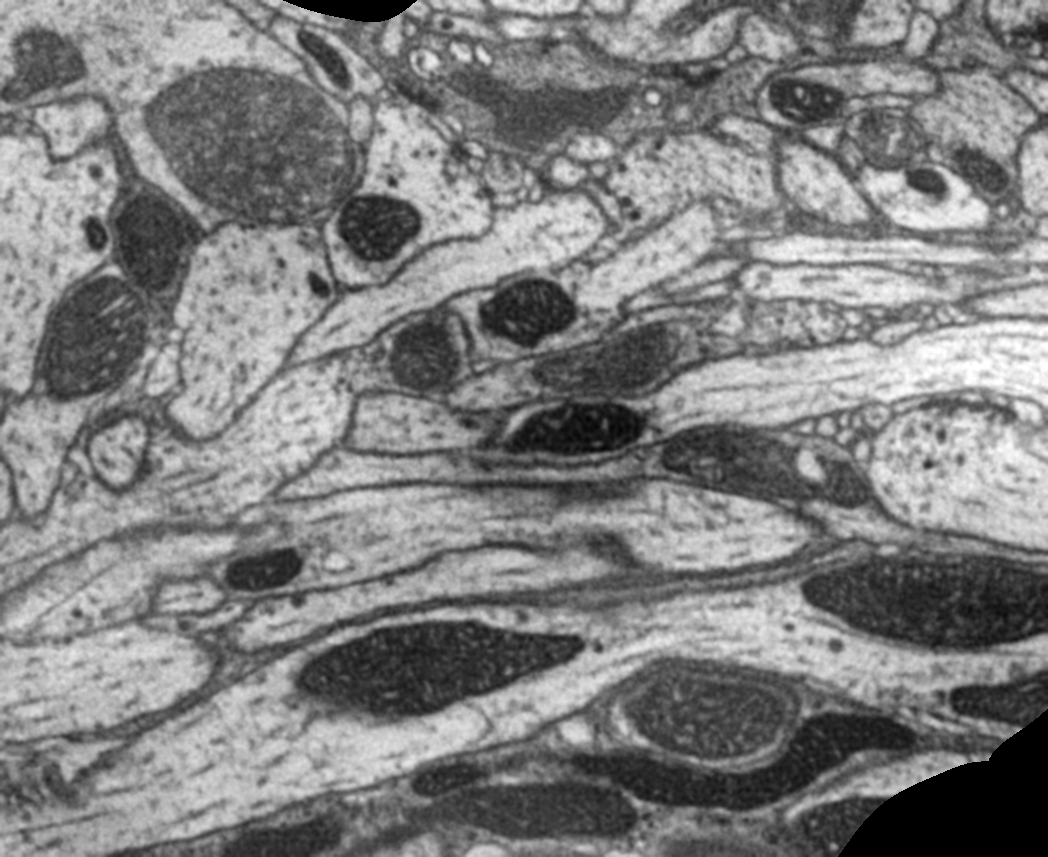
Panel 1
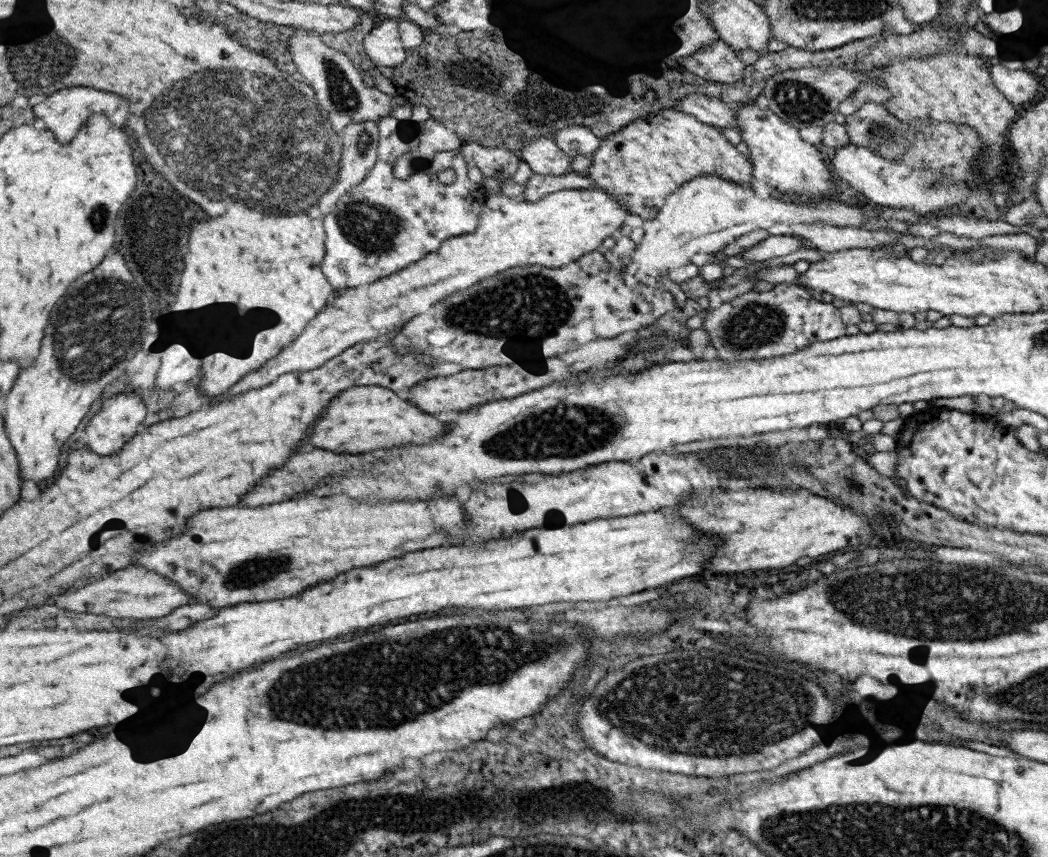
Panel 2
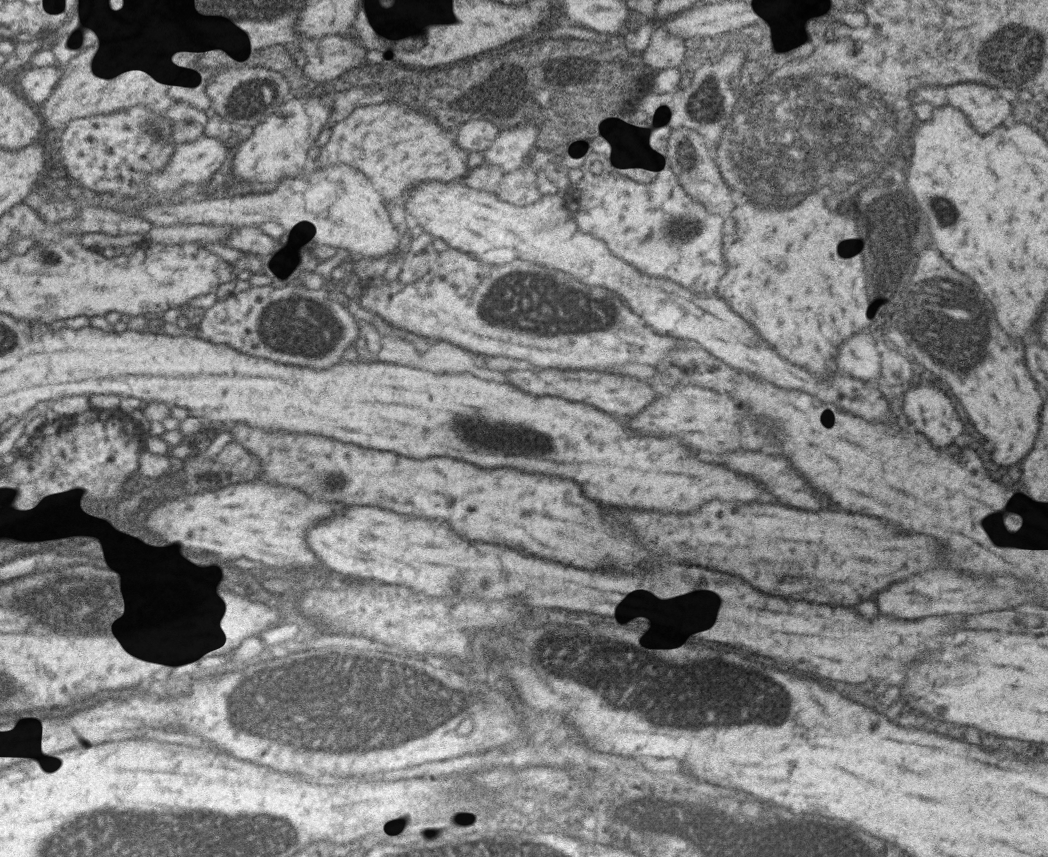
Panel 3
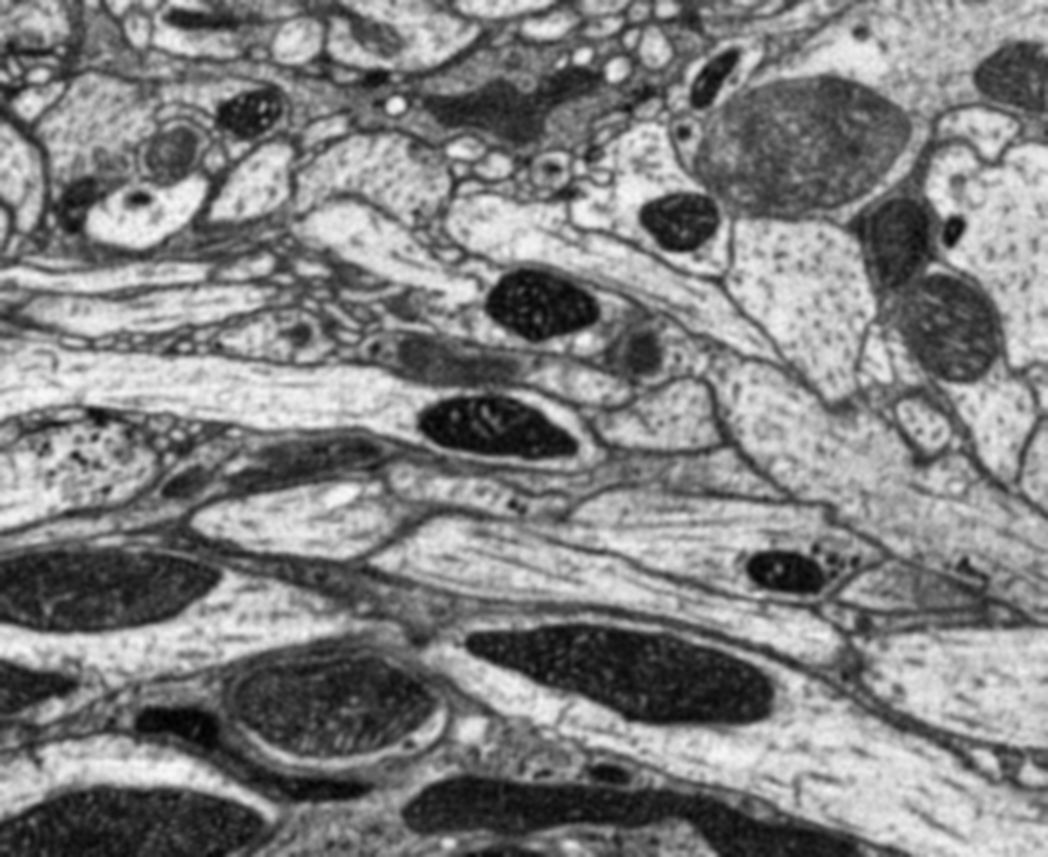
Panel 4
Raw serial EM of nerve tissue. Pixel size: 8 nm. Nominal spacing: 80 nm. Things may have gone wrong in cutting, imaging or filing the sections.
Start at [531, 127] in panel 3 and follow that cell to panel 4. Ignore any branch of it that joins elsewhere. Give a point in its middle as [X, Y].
[498, 164]

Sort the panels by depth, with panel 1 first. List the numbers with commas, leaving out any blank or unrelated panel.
1, 4, 2, 3

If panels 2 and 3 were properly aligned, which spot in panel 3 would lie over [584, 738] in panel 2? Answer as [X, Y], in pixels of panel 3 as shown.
[463, 738]

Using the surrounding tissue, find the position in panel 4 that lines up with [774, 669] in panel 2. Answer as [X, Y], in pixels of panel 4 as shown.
[261, 659]

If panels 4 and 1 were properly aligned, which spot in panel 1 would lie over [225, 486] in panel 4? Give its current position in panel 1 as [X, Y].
[812, 491]

